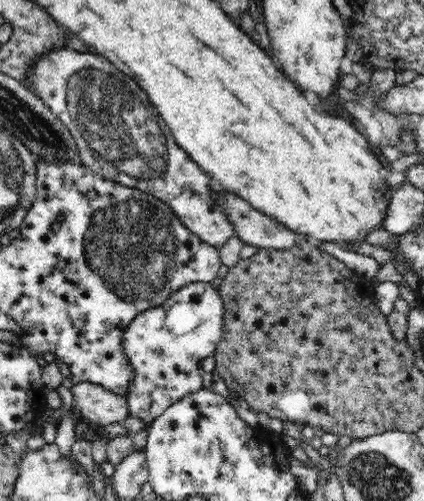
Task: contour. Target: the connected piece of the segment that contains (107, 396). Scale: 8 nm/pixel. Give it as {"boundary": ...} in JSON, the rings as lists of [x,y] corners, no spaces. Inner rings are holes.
{"boundary":[[[72,381],[70,389],[78,417],[90,423],[107,426],[125,422],[130,416],[124,394],[117,395],[97,384],[83,381]]]}

